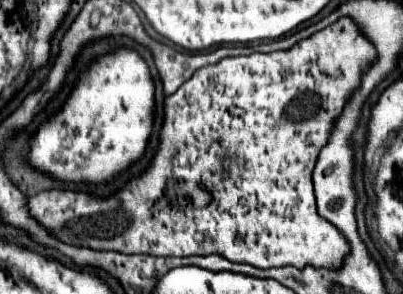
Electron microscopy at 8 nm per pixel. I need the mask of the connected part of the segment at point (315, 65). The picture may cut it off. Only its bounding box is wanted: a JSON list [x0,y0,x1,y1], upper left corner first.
[29,17,375,269]

